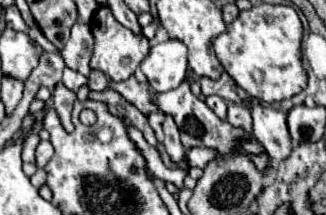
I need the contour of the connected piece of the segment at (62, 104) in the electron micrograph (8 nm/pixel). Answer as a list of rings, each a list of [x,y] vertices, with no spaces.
[[[59,83],[55,89],[53,89],[53,107],[55,107],[55,111],[57,111],[57,115],[59,115],[59,119],[61,119],[61,123],[63,123],[63,129],[67,131],[67,133],[71,133],[75,127],[73,127],[73,123],[71,123],[71,109],[73,109],[73,103],[75,103],[75,93],[73,91],[69,91],[63,83]]]

